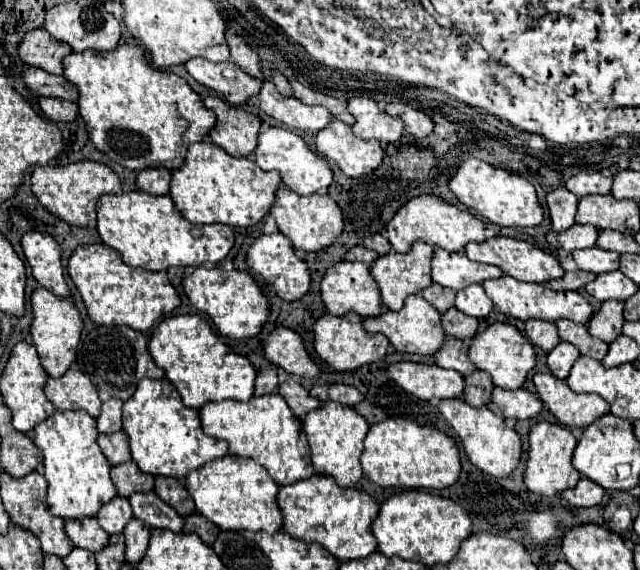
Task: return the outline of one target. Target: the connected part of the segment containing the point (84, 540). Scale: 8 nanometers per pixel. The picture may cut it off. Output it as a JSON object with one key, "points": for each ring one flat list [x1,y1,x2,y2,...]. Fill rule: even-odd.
{"points":[[81,518,81,520,65,520,65,532,71,538,71,542,79,548,85,548,89,552,97,552,105,546,109,540,109,534,101,530,95,518]]}

